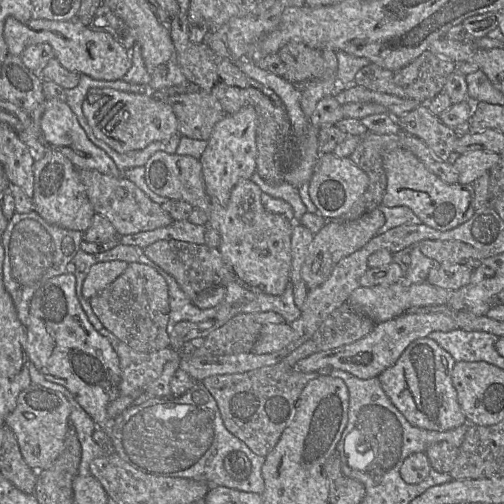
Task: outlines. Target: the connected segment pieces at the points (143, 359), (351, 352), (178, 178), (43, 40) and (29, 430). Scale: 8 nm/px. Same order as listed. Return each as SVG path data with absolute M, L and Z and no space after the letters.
M102 328L99 333L111 343L118 355L121 369L117 396L107 406L108 418L113 421L132 405L133 401L145 391L148 384L162 374L168 361L179 357L179 353L170 347L154 352L138 352L106 328Z
M405 312L391 320L377 323L373 330L360 340L328 351L314 353L300 360L296 369L304 373L341 370L359 379L378 378L384 370L397 362L413 341L428 337L431 332L449 332L457 328L455 321L442 313Z
M156 152L145 164L145 181L148 187L162 197L167 197L173 200L183 200L188 202L194 208L198 208L206 213L208 221L205 227L205 244L219 248L221 244L221 237L215 228L210 225L210 214L212 211L211 199L208 196L202 174L202 164L200 160L189 156L169 154L167 152Z
M8 17L4 25L4 39L8 52L21 56L31 45L48 44L55 52L55 59L70 72L87 75L96 80L115 81L123 79L132 67L130 51L125 49L110 34L92 30L76 21L53 21L31 19L22 23Z
M31 383L20 392L15 409L6 417L5 424L15 434L20 452L33 471L50 467L64 448L70 425L70 404L63 394Z

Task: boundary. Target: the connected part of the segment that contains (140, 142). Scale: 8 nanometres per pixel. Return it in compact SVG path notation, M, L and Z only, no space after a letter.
M93 88L83 102L83 113L94 136L121 154L144 149L156 141L168 141L179 134L172 107L152 93Z

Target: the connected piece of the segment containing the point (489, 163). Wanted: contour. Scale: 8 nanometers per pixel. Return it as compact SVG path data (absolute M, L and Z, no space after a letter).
M476 150L460 155L453 163L459 184L472 184L477 178L488 173L499 161L500 155L490 151Z

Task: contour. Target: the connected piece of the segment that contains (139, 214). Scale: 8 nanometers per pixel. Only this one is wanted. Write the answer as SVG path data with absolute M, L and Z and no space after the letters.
M78 169L78 176L87 192L94 212L107 218L119 236L155 230L169 226L174 222L159 204L153 202L124 175L114 177L93 169Z

